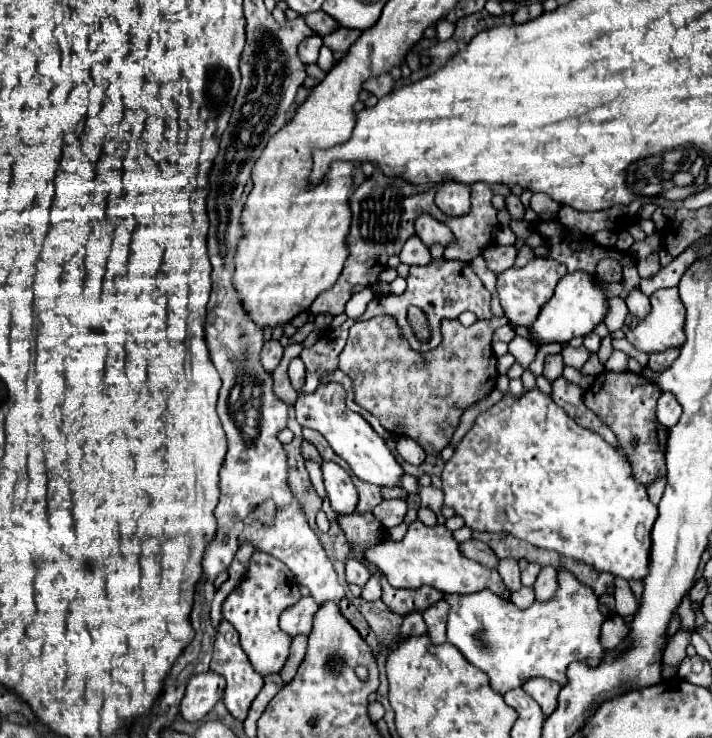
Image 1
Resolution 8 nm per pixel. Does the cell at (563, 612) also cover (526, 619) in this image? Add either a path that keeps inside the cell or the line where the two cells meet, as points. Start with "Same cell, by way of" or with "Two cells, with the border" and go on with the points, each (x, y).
Same cell, by way of (534, 614)

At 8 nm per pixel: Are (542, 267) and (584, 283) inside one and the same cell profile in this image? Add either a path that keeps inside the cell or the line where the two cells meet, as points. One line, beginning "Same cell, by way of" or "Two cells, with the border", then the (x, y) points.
Two cells, with the border (530, 329), (534, 325), (536, 318), (540, 315), (542, 308), (546, 305), (546, 302), (554, 295), (558, 280), (567, 273)

